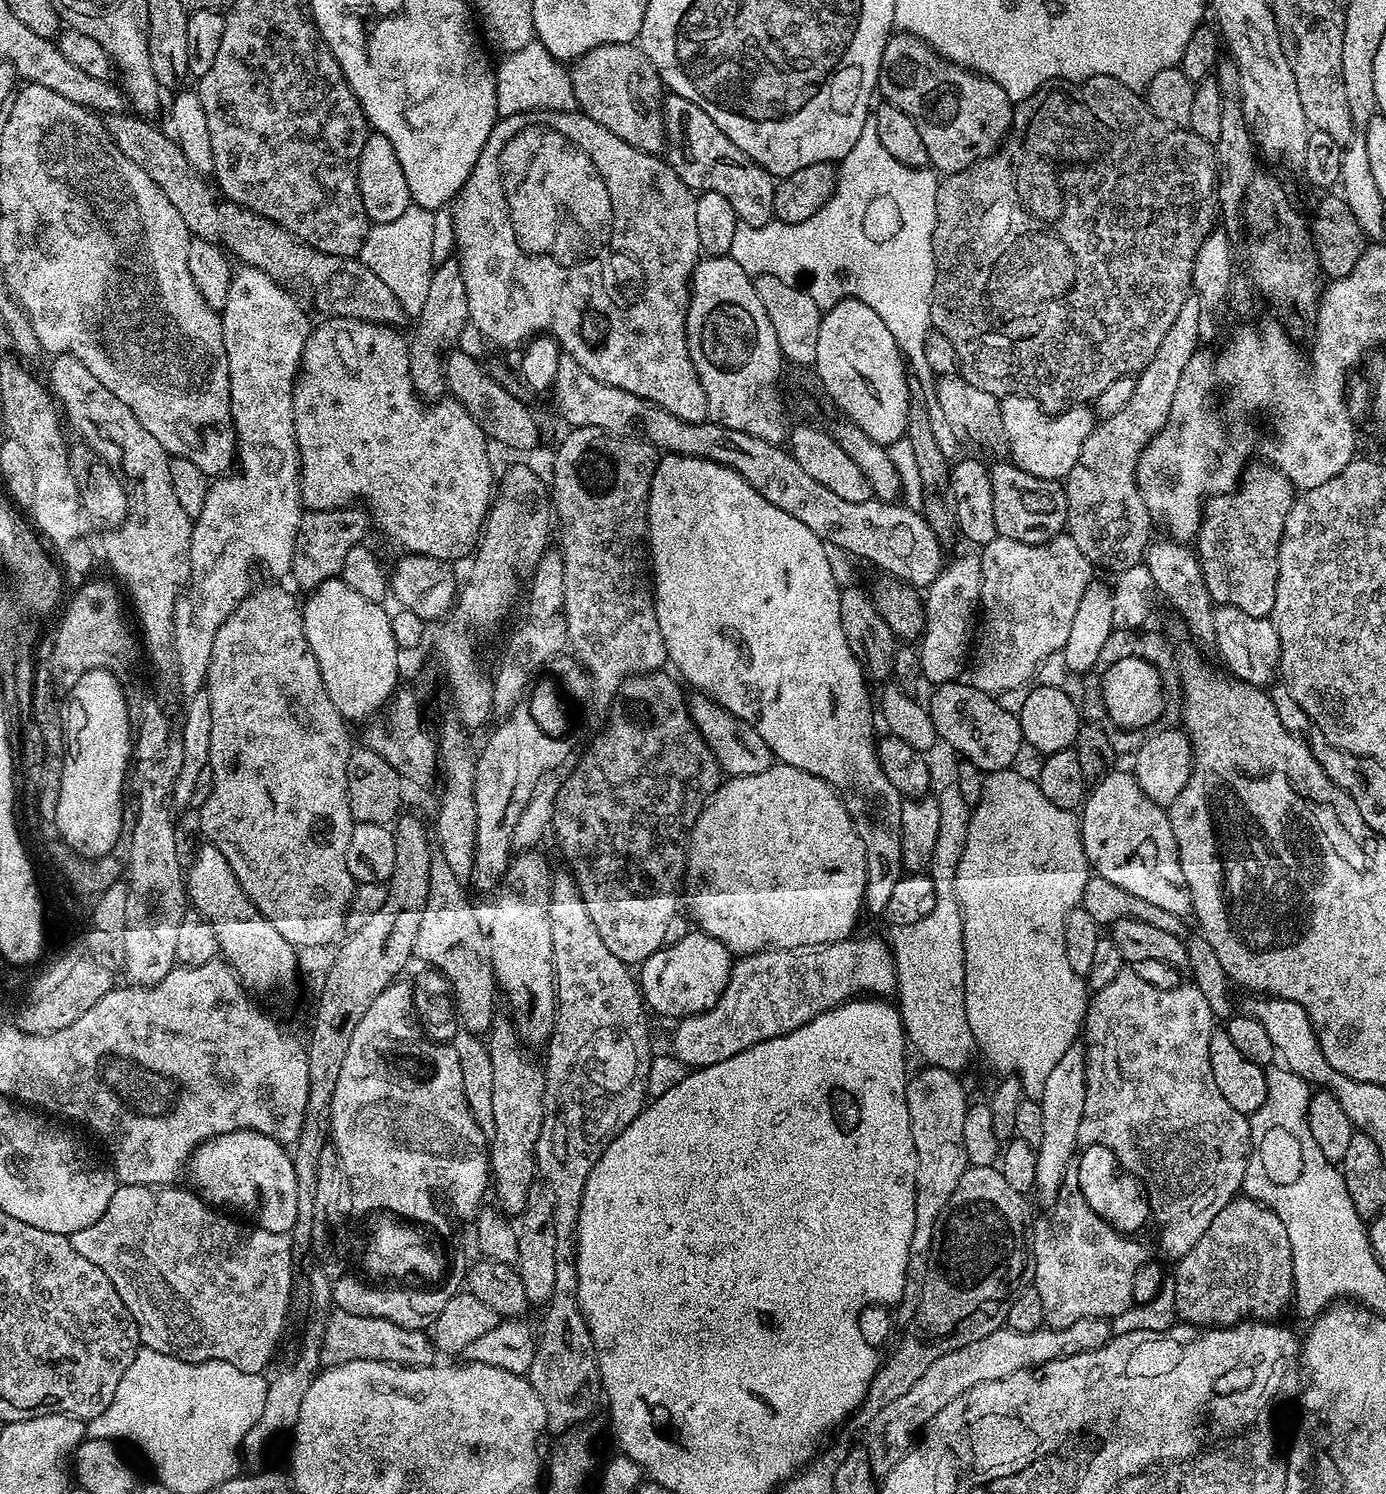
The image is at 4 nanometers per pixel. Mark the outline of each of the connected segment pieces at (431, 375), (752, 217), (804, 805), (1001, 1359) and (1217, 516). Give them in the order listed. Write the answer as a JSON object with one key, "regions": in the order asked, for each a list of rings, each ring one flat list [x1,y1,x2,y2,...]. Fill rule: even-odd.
{"regions":[[[455,259,444,260,441,264,439,261,433,267,430,291,428,291,426,303,422,305,422,314,415,317,414,324,416,324,416,333,410,336,408,350,412,384,421,397,432,398,437,395,435,392,439,388,445,387,442,353,455,345,452,343,463,334,464,327,467,329,470,324,466,302,466,282,462,282,462,270]],[[675,94,664,97,664,135,666,137,666,159,668,165,686,182,686,186,697,193,713,192,722,194,734,206,736,217,741,224,750,226,771,225,774,217,774,190,777,181,766,169,758,166,702,110,702,106,694,106,686,98]],[[776,762,772,768,763,771,762,774,725,779,712,795,712,799,704,805,702,814,696,819,696,825,692,827,692,839,688,842,686,900,688,896,689,910,687,911,699,931,722,942,722,946,726,946,736,958,748,956,752,952,762,952,766,948,818,948,821,944,847,940,855,933,852,931,860,920,860,912,865,911,867,865,862,838,858,838,852,816,846,810,844,801,840,799,836,789,831,788,825,780,814,774,806,774,806,770,798,770,789,764]],[[1082,1318,1082,1322,1074,1322,1074,1326,1069,1328,1045,1326,1033,1332,1019,1332,1005,1326,994,1330,994,1334,986,1334,986,1338,978,1338,978,1342,970,1342,970,1346,958,1346,958,1350,942,1354,942,1358,933,1362,926,1369,926,1374,922,1374,922,1378,918,1378,918,1382,914,1382,906,1394,902,1394,902,1398,890,1402,890,1406,885,1406,868,1423,866,1447,872,1457,872,1473,877,1478,888,1476,890,1470,894,1470,894,1466,898,1466,898,1462,902,1462,904,1455,914,1446,914,1438,919,1437,929,1422,942,1409,950,1406,950,1402,954,1402,954,1398,966,1394,966,1390,982,1382,1001,1380,1018,1370,1035,1368,1063,1356,1105,1348,1112,1337,1112,1326,1107,1319]],[[1249,463,1242,473,1238,487,1218,496,1209,496,1204,502,1204,514,1200,518,1200,533,1194,548,1198,553,1200,570,1213,601,1217,605,1229,604,1242,614,1271,617,1274,606,1274,590,1278,586,1278,550,1286,526,1286,514,1290,514,1294,489,1292,483,1271,463]]]}

